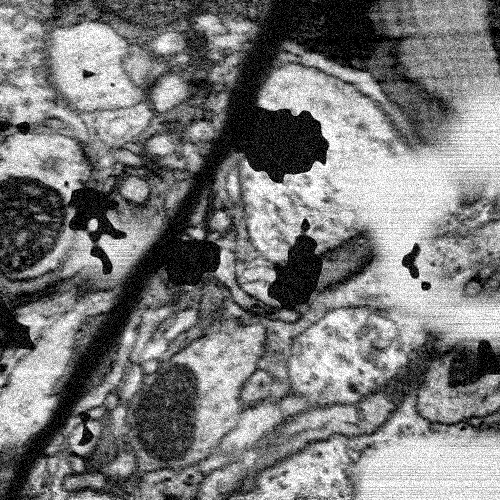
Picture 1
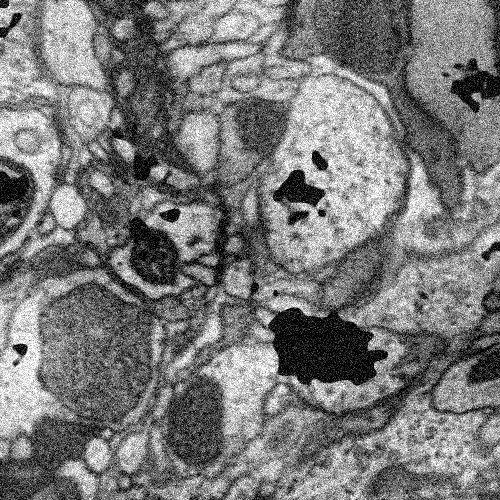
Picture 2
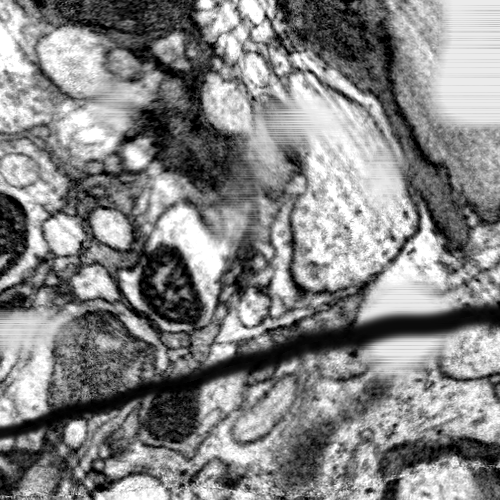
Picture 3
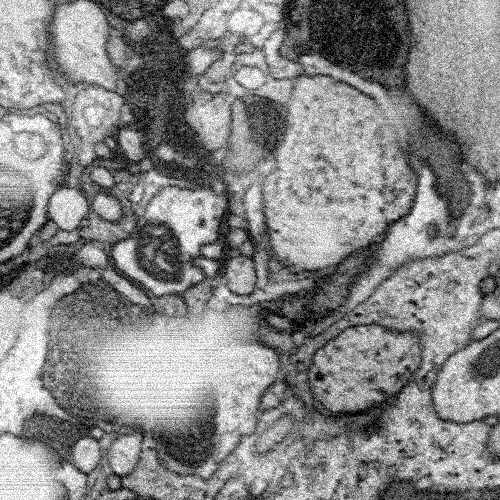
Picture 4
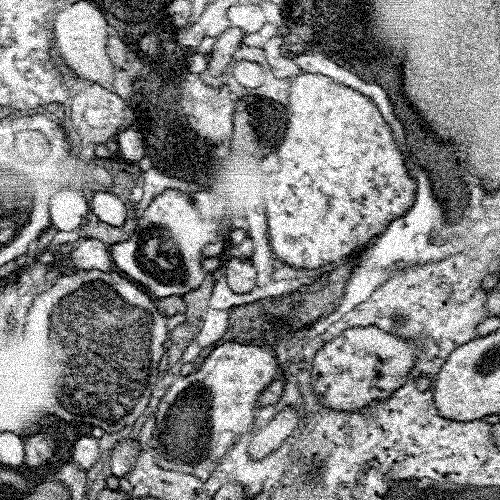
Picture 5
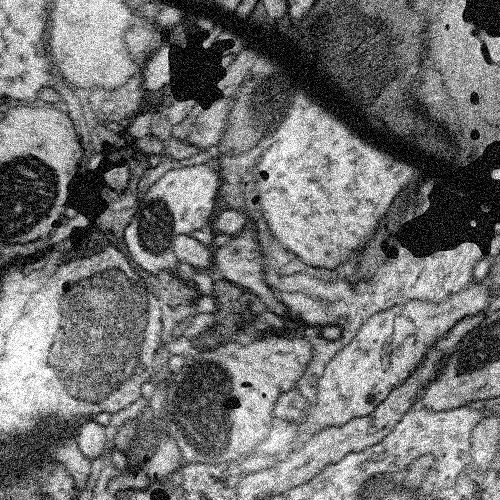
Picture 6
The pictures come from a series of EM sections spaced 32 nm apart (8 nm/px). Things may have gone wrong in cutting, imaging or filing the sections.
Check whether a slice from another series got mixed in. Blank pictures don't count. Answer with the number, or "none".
none

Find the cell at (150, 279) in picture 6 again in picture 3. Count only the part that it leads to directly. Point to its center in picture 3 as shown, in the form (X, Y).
(173, 341)

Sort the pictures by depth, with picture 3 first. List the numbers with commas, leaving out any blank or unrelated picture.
3, 5, 4, 2, 1, 6

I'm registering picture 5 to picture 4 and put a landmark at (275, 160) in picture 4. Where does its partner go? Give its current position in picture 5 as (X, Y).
(275, 160)

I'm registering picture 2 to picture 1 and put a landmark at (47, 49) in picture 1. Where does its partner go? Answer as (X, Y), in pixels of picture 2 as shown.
(37, 18)

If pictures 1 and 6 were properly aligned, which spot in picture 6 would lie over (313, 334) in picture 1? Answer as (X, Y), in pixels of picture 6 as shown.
(347, 351)

